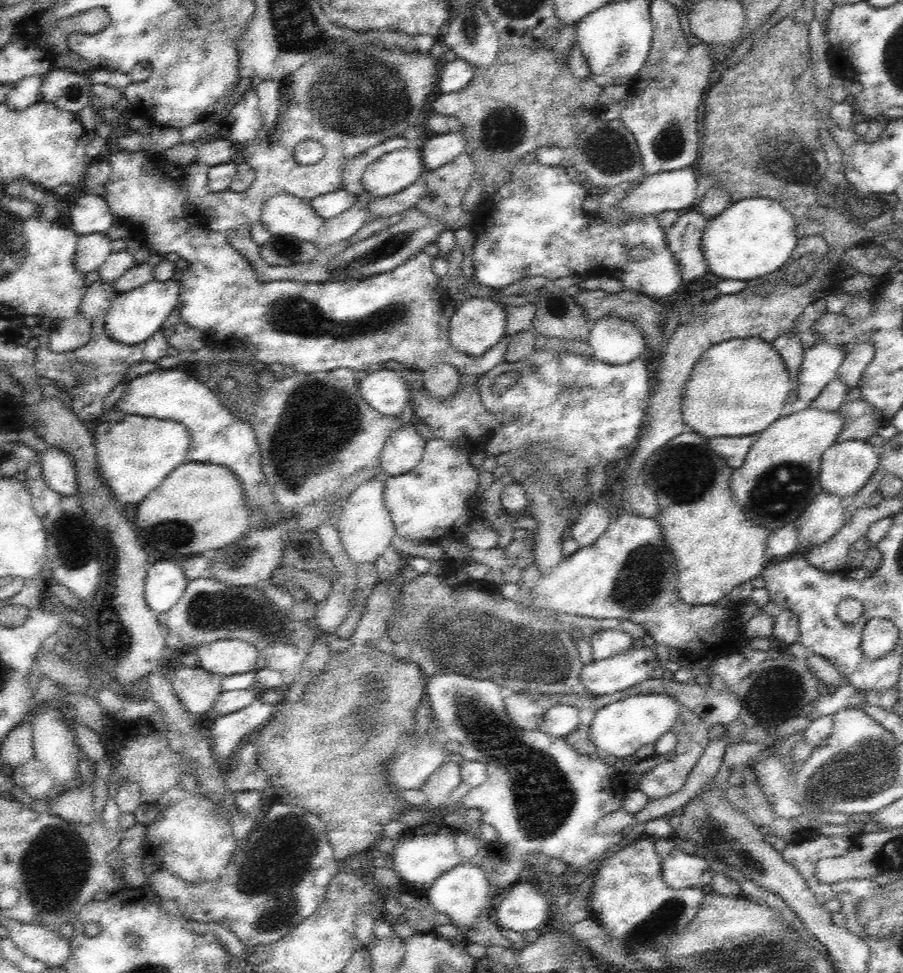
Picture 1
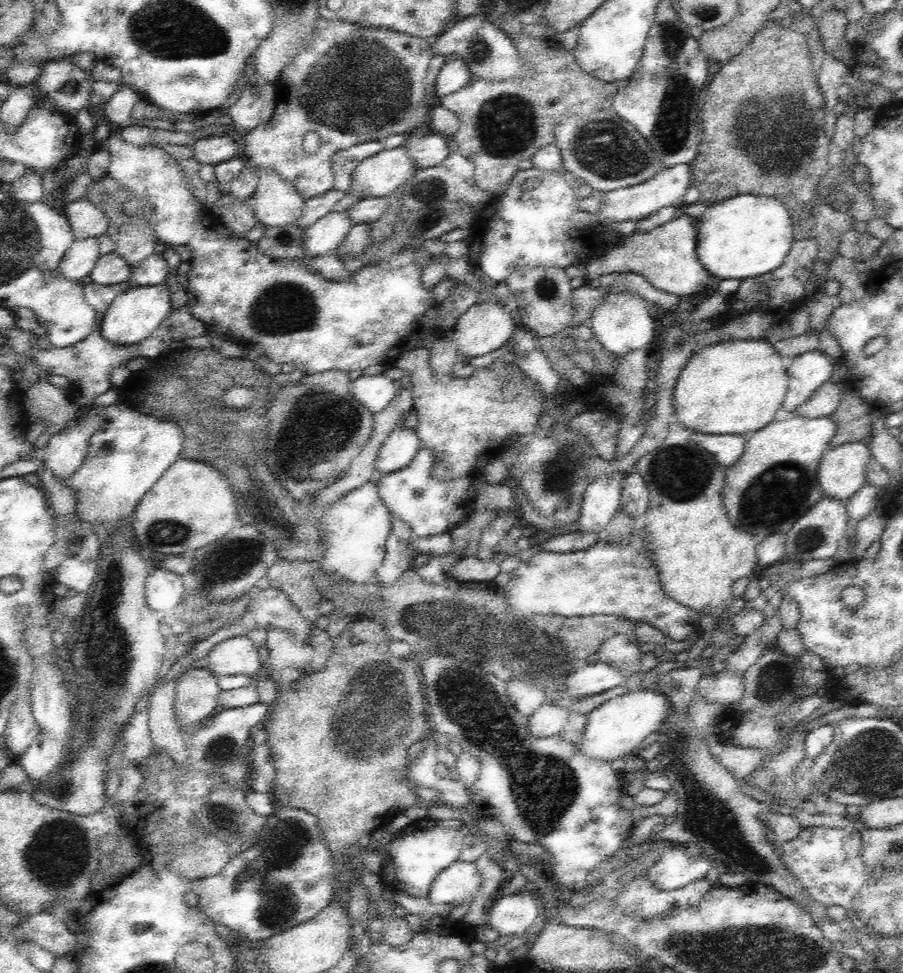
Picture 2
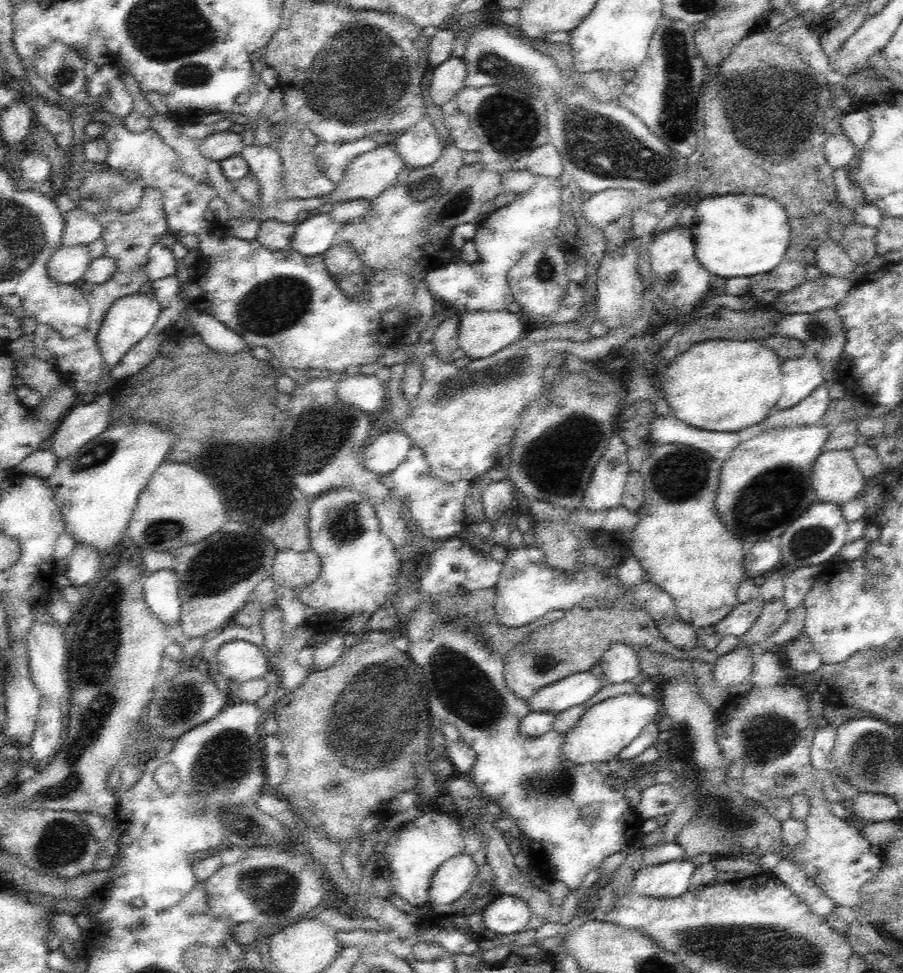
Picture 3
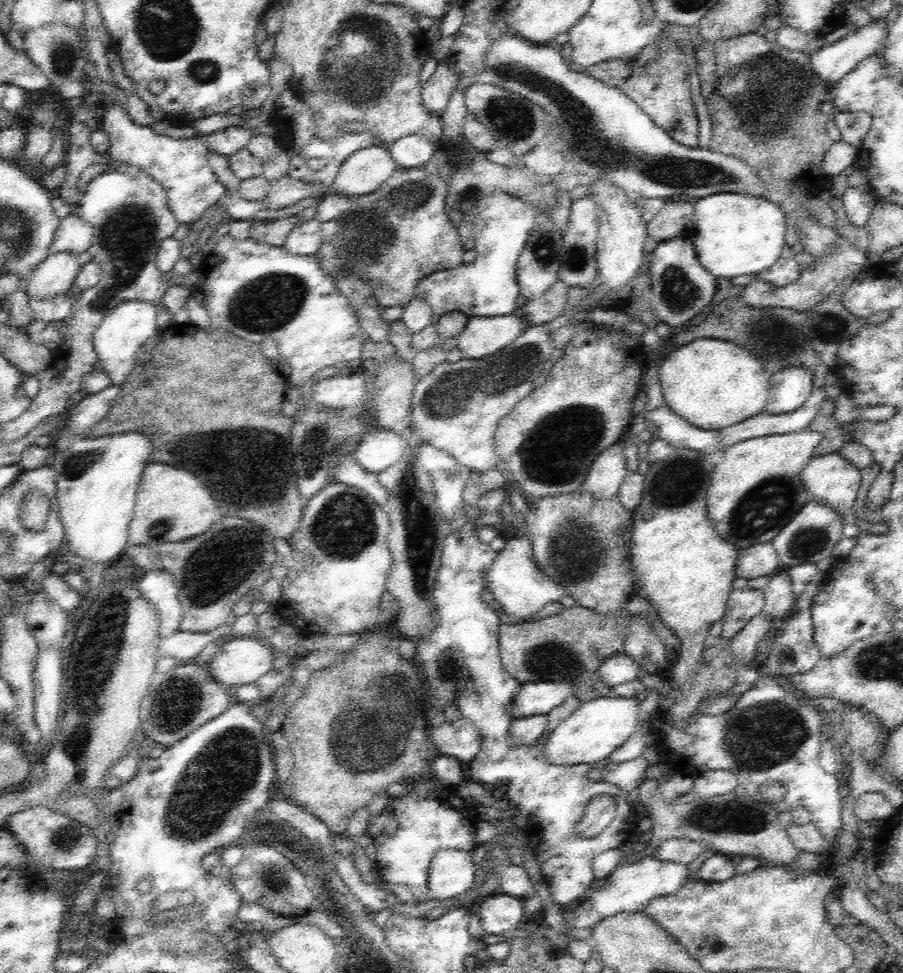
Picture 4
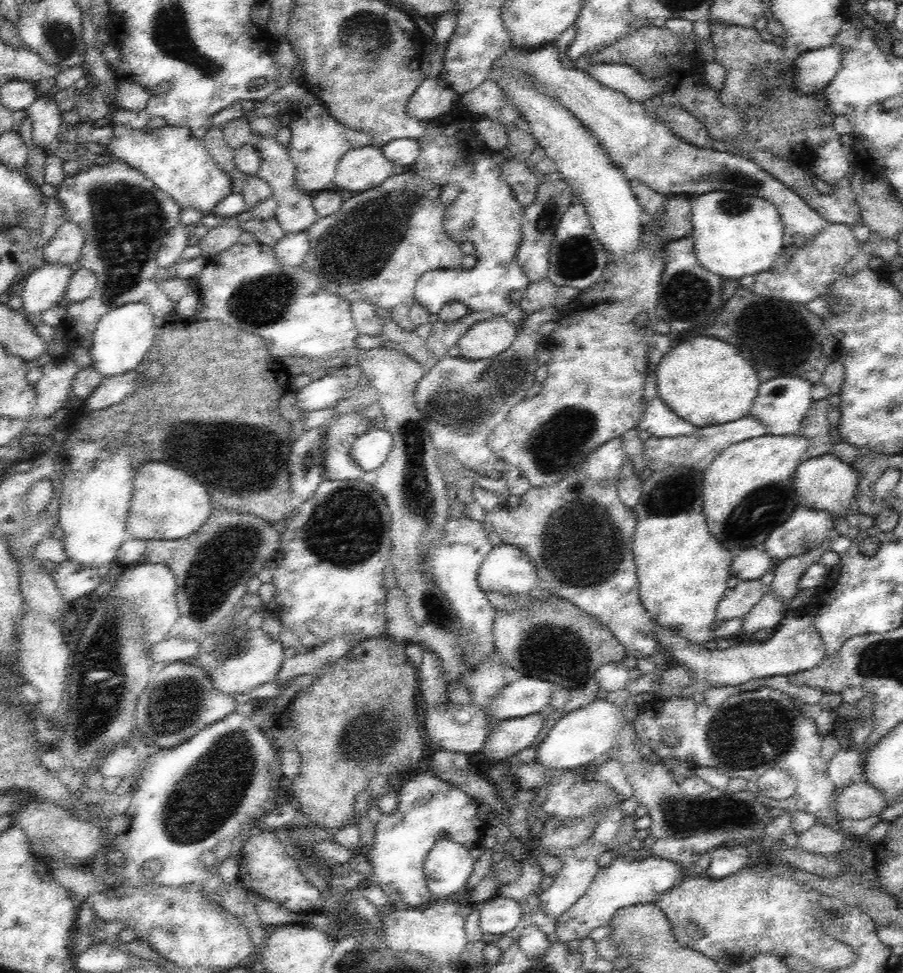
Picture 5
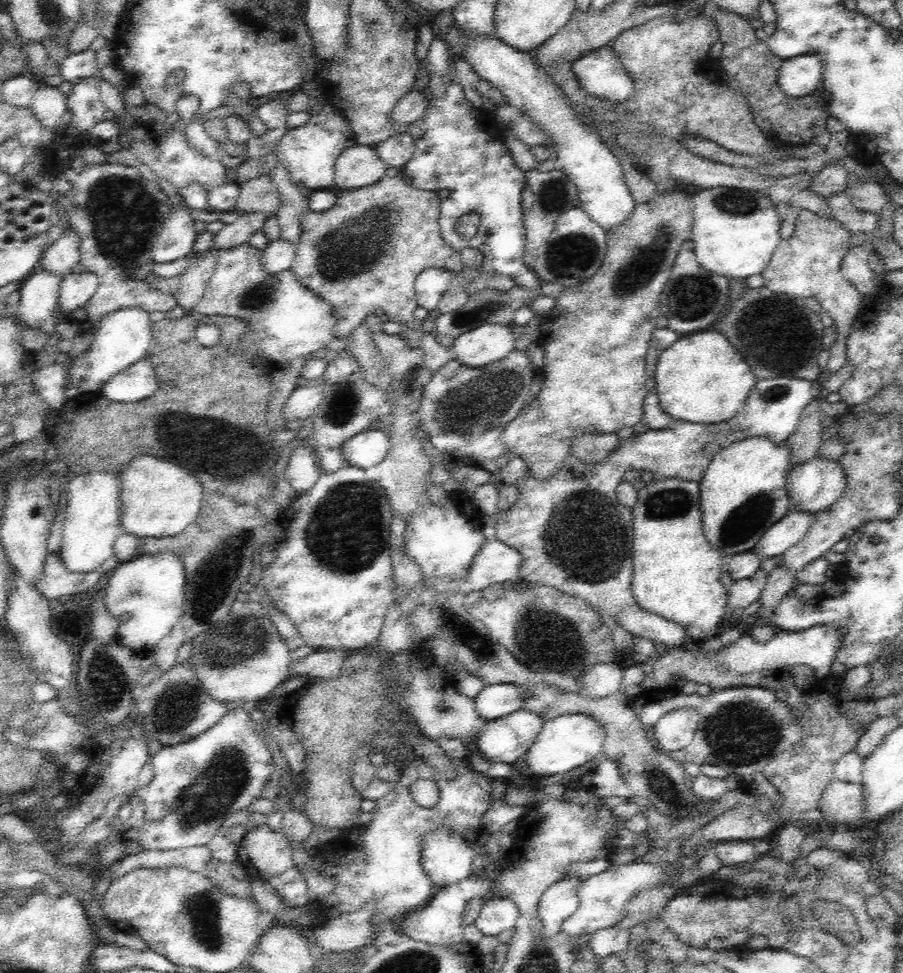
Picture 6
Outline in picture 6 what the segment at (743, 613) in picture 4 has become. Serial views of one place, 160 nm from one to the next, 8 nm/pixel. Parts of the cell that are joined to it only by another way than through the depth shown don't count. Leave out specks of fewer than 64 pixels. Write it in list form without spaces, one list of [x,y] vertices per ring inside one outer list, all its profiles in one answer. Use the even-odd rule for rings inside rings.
[[[759,569],[750,578],[734,581],[728,588],[727,609],[746,608],[752,602],[759,600],[768,576],[769,574]]]

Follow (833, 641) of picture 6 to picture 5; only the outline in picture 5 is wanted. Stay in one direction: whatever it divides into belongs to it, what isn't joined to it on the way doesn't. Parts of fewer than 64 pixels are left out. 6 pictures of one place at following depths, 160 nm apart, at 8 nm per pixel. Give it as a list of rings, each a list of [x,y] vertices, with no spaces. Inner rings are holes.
[[[788,609],[784,620],[775,628],[774,636],[768,640],[757,642],[750,640],[726,648],[726,650],[704,650],[702,646],[692,645],[686,638],[671,628],[656,624],[654,633],[658,644],[670,648],[670,654],[680,664],[688,666],[691,676],[691,686],[696,691],[710,686],[743,686],[751,680],[758,682],[766,676],[796,674],[810,670],[819,665],[827,655],[824,641],[808,617],[797,617],[794,609]]]

